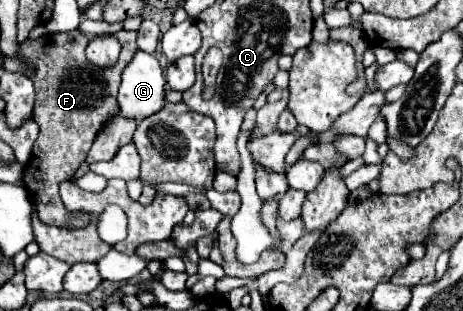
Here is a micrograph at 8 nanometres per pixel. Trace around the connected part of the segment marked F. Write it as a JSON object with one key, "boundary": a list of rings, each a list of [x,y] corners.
{"boundary":[[[78,30],[46,34],[36,40],[26,40],[20,44],[24,50],[24,58],[28,58],[36,66],[36,74],[32,78],[36,88],[36,104],[34,104],[34,120],[40,126],[40,134],[34,142],[32,158],[24,168],[24,184],[26,190],[34,194],[40,220],[44,224],[76,230],[90,224],[88,212],[68,212],[60,200],[58,184],[70,180],[78,166],[86,160],[86,154],[94,142],[100,126],[110,118],[112,112],[118,110],[116,94],[120,86],[120,74],[126,62],[136,54],[136,32],[120,32],[122,52],[118,64],[112,70],[96,70],[96,66],[88,66],[84,50],[86,36]]]}

